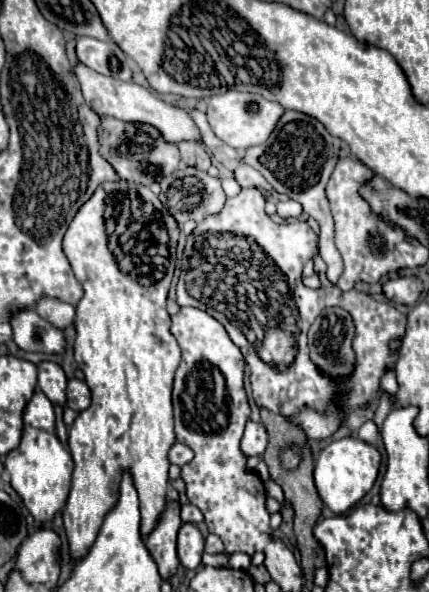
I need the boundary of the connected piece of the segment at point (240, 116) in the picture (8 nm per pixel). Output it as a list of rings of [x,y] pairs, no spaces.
[[[226,91],[222,95],[210,97],[206,109],[206,117],[214,135],[234,149],[248,149],[254,145],[262,145],[274,131],[274,125],[278,123],[282,113],[284,113],[282,105],[270,103],[262,95],[240,91]]]

